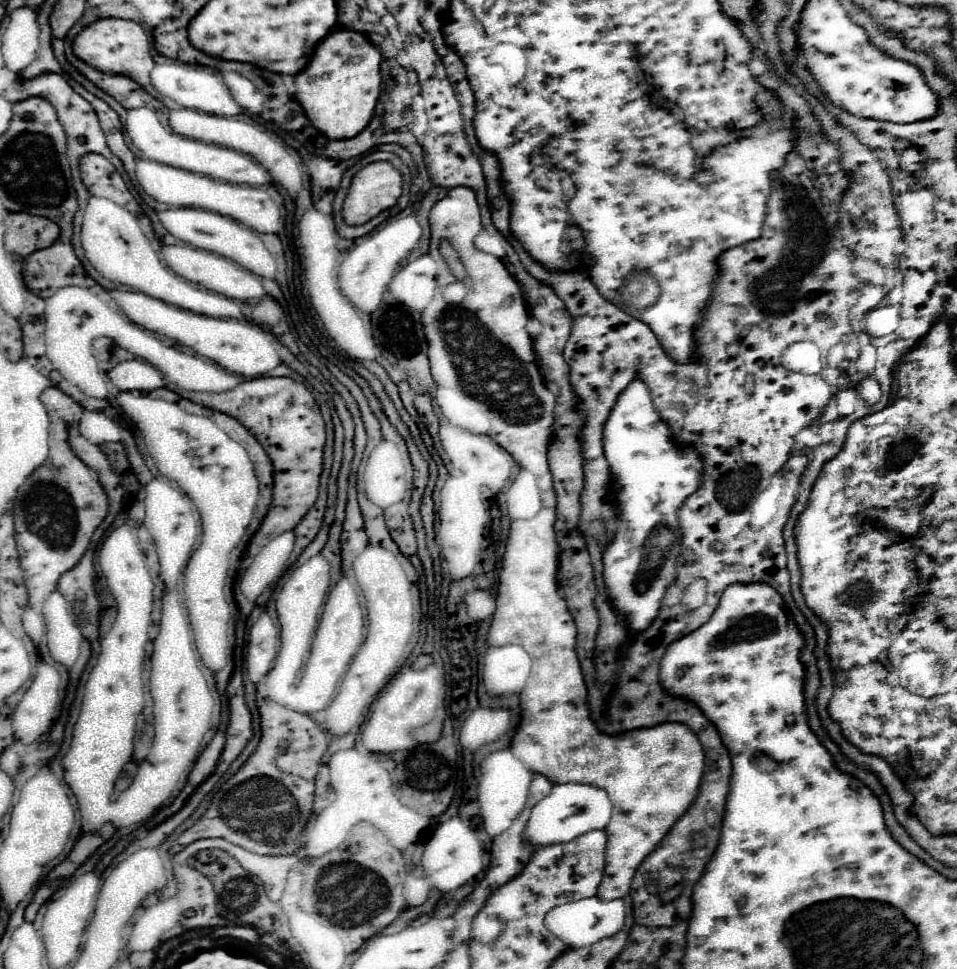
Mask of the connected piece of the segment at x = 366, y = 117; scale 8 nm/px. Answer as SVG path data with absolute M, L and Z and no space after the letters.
M334 29L330 31L314 49L308 65L294 77L296 101L302 105L308 121L328 139L350 139L358 135L372 119L378 95L380 95L380 51L358 31L352 29Z

